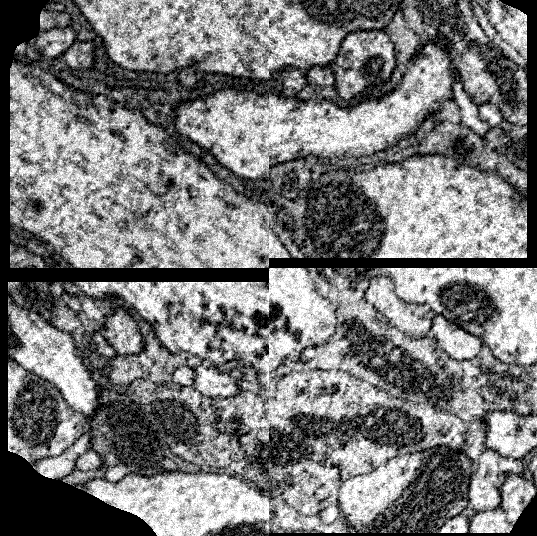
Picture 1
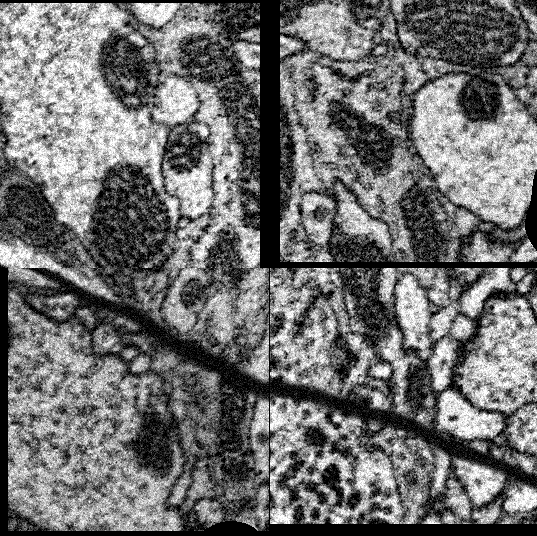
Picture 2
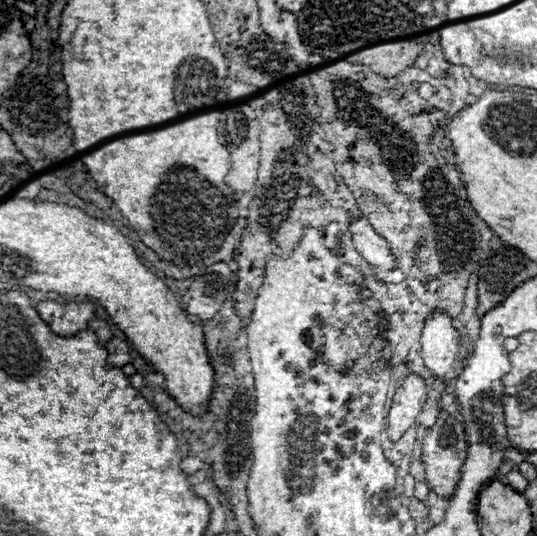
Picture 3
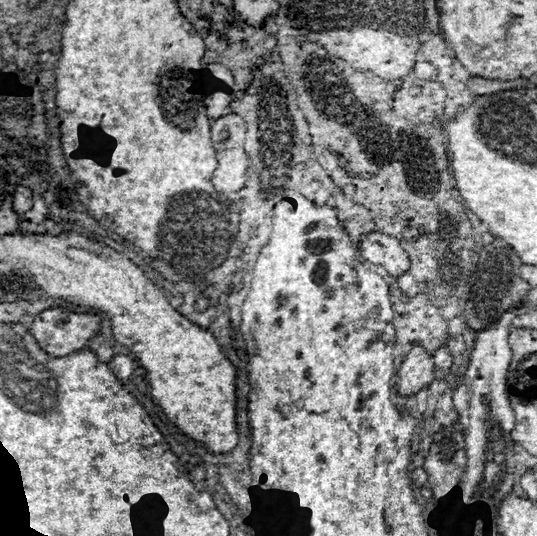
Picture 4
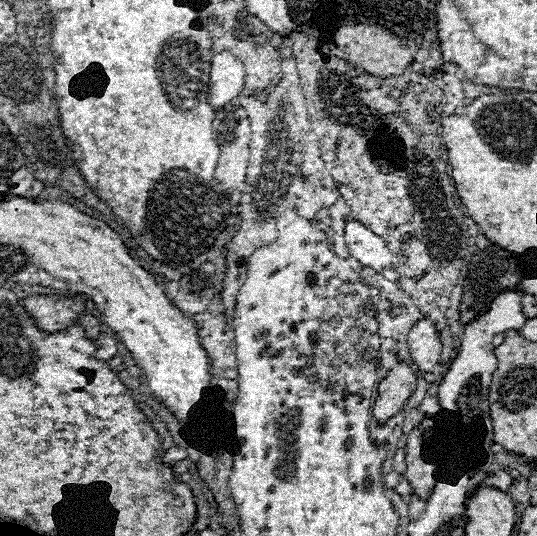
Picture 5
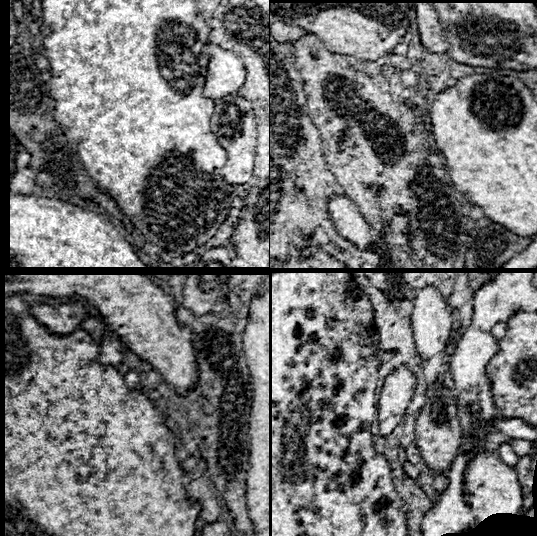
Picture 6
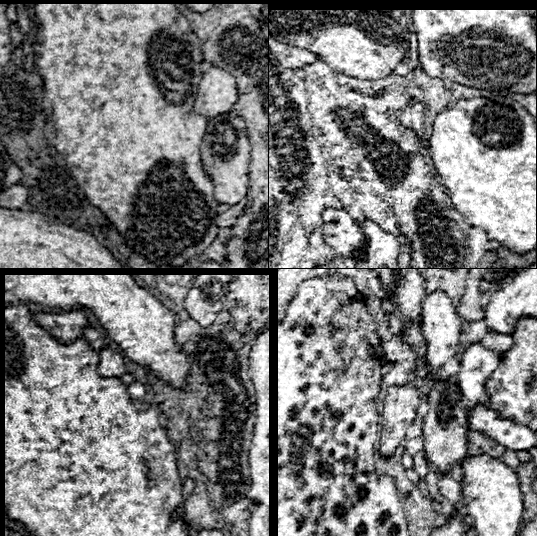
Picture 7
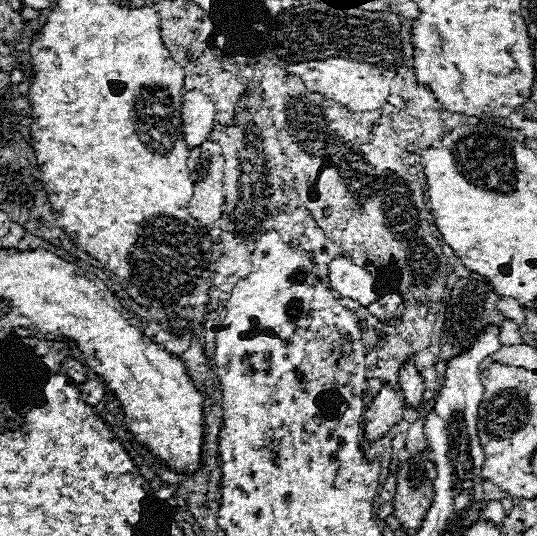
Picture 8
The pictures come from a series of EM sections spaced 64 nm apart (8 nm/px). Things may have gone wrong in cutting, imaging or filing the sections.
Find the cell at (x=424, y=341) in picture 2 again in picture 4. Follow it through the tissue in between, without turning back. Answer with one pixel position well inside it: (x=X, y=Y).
(x=442, y=358)

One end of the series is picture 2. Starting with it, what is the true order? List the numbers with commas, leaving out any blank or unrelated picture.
2, 7, 6, 3, 5, 8, 4, 1

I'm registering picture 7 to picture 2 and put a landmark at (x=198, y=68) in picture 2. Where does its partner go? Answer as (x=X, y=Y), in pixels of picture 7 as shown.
(x=238, y=60)

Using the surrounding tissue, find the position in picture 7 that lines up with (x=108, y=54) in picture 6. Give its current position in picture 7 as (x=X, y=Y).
(x=102, y=71)

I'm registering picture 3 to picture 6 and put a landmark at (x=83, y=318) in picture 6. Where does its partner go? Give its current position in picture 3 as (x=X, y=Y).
(x=89, y=315)

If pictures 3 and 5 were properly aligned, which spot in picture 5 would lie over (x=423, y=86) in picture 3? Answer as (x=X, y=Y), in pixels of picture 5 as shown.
(x=414, y=84)

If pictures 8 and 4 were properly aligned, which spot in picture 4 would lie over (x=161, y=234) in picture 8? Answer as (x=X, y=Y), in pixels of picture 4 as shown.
(x=186, y=206)

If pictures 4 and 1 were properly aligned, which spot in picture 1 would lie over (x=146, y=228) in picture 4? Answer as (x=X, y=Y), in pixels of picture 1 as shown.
(x=384, y=189)

